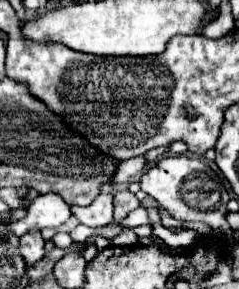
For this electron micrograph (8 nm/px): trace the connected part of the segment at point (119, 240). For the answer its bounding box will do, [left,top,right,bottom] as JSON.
[112,229,138,247]

